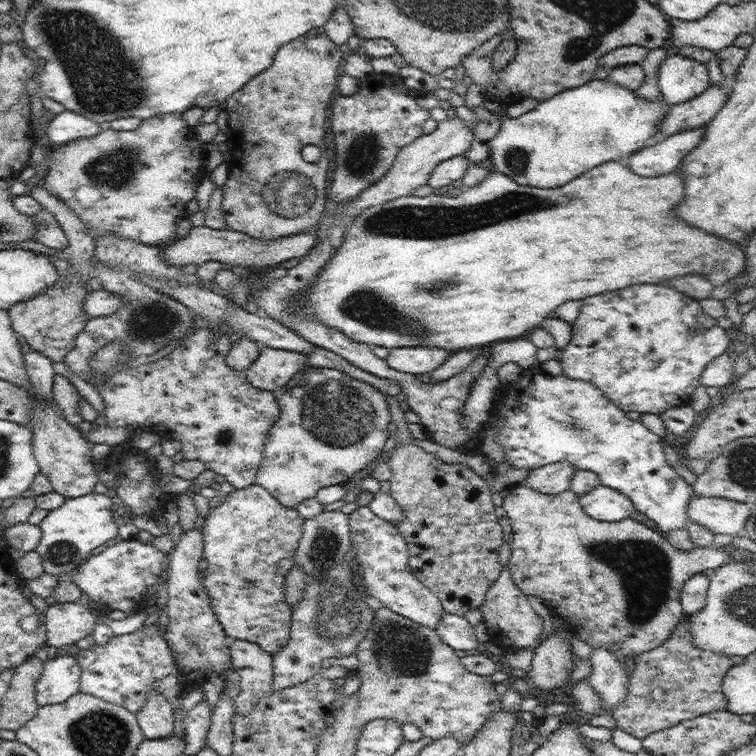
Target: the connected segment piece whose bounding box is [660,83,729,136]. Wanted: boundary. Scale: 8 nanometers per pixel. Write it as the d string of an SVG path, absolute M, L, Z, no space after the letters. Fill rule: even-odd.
M722 84L710 85L700 96L680 104L669 105L665 119L661 122L661 133L668 136L680 131L704 127L729 99Z

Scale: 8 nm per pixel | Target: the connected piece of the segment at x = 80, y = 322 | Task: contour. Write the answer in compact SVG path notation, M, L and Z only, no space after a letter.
M70 266L68 281L59 277L54 286L47 288L32 300L22 301L9 309L13 332L24 336L33 350L38 350L54 363L64 362L65 356L74 348L75 338L82 332L88 315L84 311L84 302L92 292L88 283L81 279L75 268Z

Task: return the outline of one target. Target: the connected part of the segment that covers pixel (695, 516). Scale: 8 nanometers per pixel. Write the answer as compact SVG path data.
M691 494L687 518L705 526L714 534L744 533L745 524L750 516L750 504L722 497L697 497Z

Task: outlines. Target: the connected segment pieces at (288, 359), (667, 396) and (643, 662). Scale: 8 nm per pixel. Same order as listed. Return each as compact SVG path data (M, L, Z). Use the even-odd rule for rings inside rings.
M263 346L258 358L256 358L244 373L252 386L278 393L286 388L286 385L292 378L294 379L297 376L297 372L303 370L306 364L309 364L308 360L308 355L301 352Z
M634 284L624 290L586 298L572 324L572 338L558 358L564 375L591 382L623 411L660 415L668 408L689 404L696 387L701 385L706 365L724 354L728 344L730 337L726 329L718 326L717 319L706 315L695 298L668 286Z
M689 619L681 620L659 648L642 653L630 665L628 693L609 715L620 729L642 740L653 732L671 728L682 720L689 720L710 712L727 709L722 684L733 666L728 655L710 653L694 645Z

